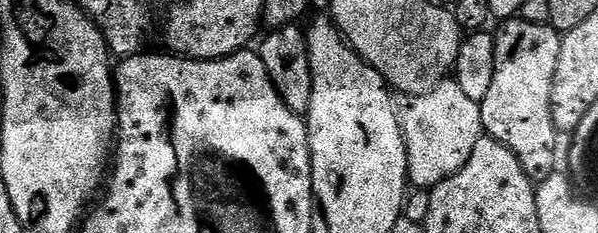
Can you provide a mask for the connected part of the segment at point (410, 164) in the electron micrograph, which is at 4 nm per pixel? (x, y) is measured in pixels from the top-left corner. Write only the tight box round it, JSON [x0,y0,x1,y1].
[395,78,484,190]

